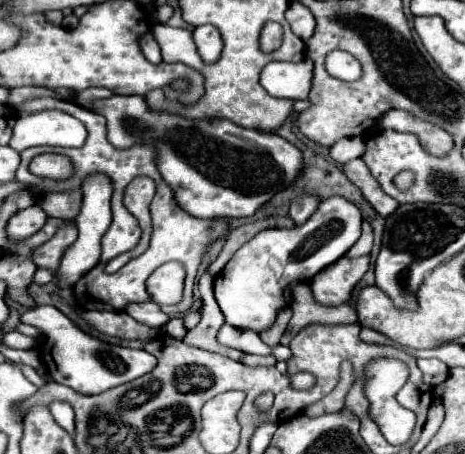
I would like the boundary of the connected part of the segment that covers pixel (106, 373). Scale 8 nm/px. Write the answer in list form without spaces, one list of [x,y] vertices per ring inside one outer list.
[[[41,305],[27,309],[21,315],[21,321],[27,325],[35,325],[41,335],[45,337],[41,353],[41,361],[45,369],[51,373],[53,381],[67,385],[83,395],[97,395],[103,393],[111,387],[129,383],[149,371],[155,369],[157,361],[151,353],[145,349],[129,349],[129,347],[119,347],[119,345],[107,345],[87,333],[83,333],[73,321],[69,321],[59,309],[51,305]]]

